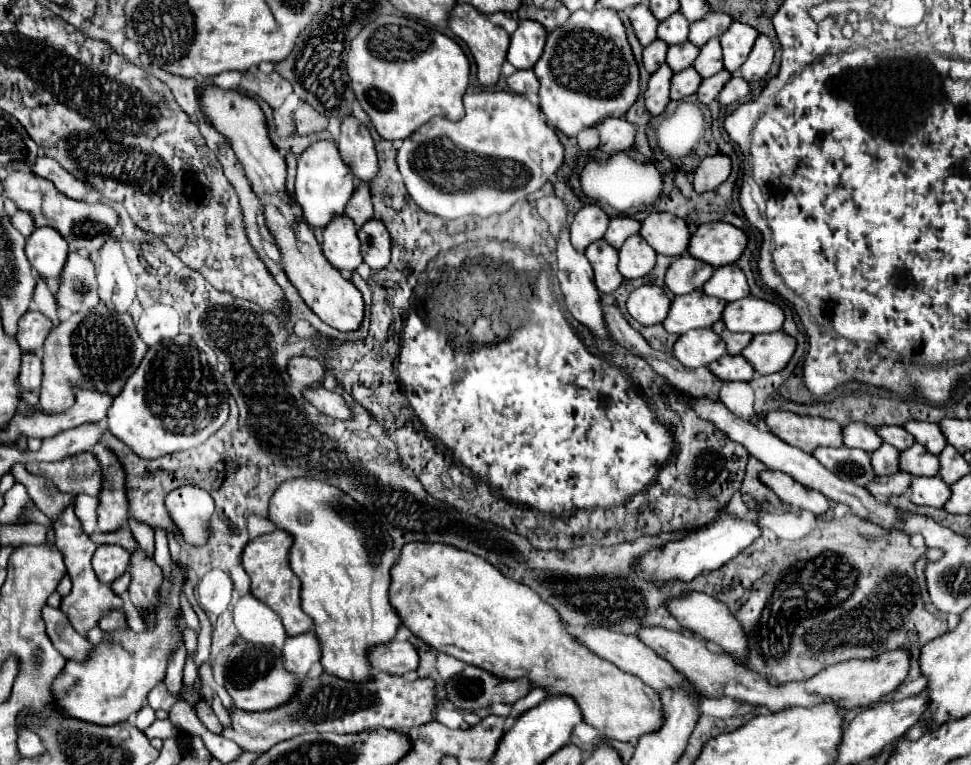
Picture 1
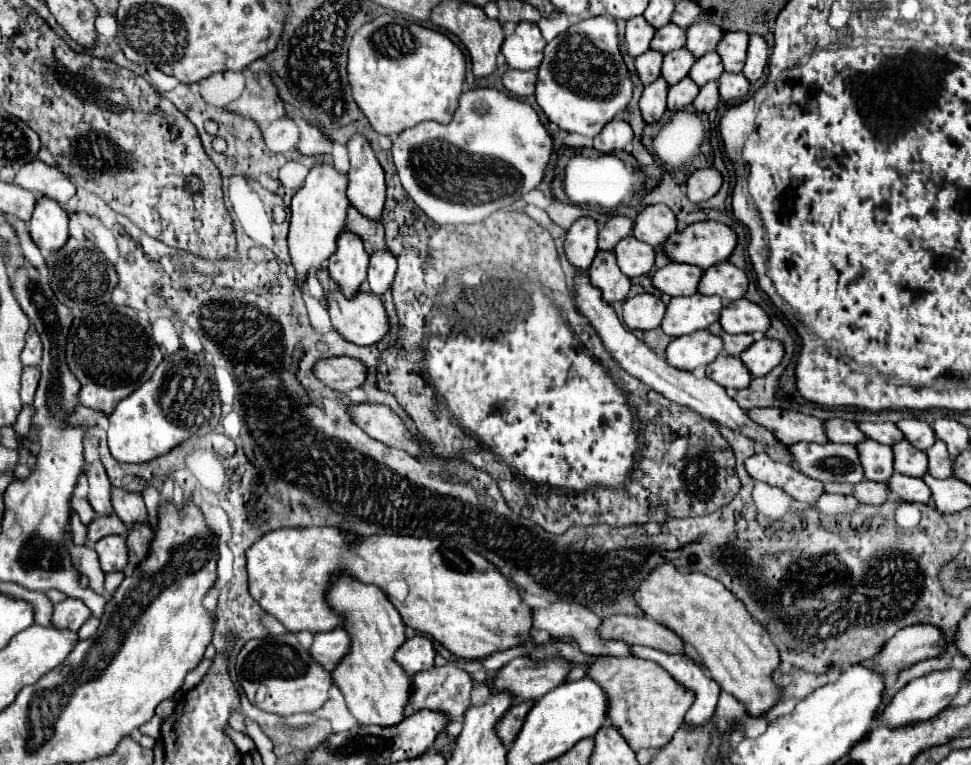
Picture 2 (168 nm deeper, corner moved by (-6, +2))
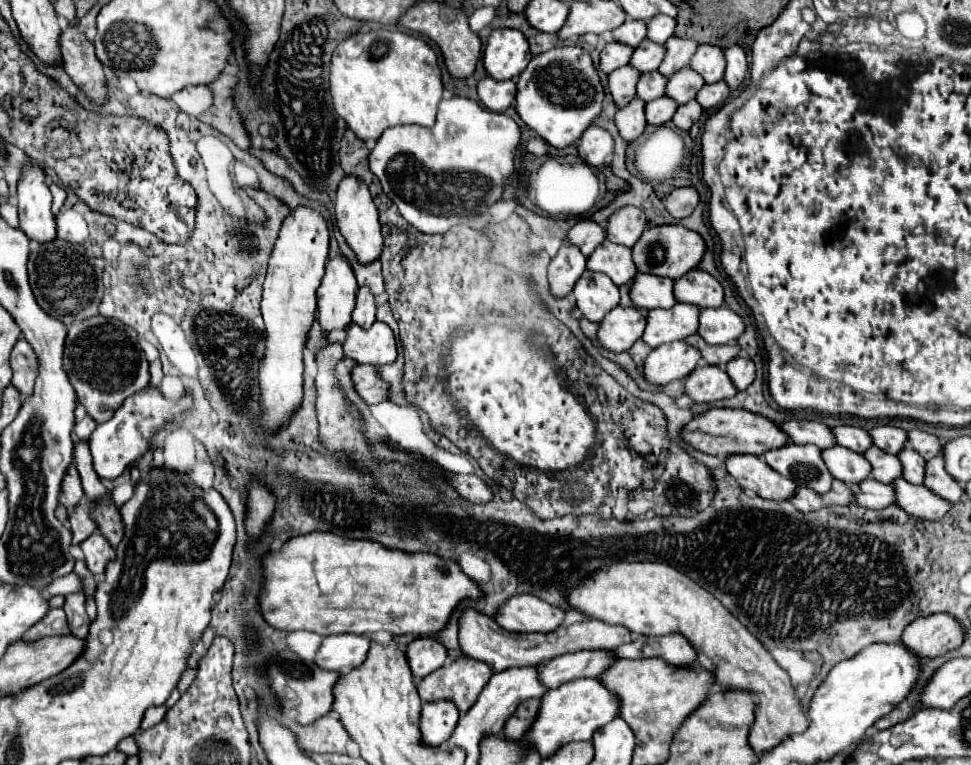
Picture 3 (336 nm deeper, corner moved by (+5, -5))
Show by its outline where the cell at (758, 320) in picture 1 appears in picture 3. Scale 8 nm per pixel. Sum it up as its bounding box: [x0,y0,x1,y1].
[698,307,744,345]

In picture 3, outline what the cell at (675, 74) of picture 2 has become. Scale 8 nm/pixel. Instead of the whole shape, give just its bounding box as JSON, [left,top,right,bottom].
[636,71,666,103]

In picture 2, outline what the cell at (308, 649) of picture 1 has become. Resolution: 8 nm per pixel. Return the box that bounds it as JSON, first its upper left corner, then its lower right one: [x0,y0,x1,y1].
[309,628,349,670]

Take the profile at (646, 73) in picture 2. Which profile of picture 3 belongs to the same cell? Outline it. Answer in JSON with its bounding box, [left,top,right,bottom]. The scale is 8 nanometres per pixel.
[608,65,640,109]

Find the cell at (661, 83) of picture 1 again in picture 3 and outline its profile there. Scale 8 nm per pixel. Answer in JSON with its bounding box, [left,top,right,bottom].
[616,97,646,143]

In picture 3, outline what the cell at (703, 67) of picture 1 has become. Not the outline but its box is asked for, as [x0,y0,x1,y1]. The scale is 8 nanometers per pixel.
[666,69,704,105]

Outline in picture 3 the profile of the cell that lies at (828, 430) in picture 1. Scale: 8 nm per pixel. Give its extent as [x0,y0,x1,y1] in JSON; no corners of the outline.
[680,407,788,457]

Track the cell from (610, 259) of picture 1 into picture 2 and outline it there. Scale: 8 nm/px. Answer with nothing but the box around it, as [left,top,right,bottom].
[589,250,629,304]

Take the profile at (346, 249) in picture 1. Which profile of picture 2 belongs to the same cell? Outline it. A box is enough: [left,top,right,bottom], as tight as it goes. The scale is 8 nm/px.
[329,230,369,296]

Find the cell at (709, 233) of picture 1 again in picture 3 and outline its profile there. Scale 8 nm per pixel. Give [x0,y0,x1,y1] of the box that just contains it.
[632,225,706,279]

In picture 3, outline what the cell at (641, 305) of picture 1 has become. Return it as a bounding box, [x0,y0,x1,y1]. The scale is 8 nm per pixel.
[598,307,646,353]

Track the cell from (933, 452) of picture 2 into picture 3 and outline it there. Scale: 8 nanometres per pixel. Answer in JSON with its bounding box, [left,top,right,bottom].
[898,447,926,485]

